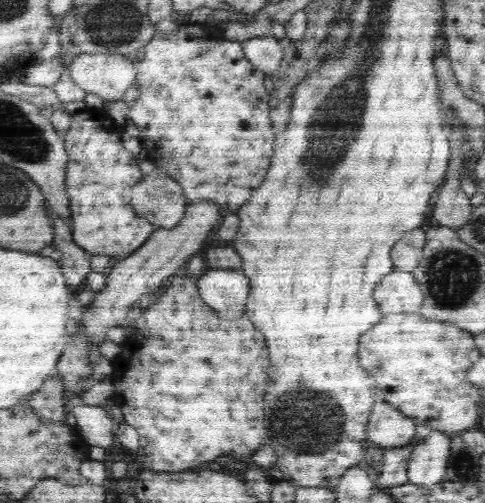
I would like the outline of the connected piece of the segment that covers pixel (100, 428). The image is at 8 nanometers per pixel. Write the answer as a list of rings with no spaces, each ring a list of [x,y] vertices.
[[[80,404],[71,407],[71,411],[76,417],[76,429],[84,442],[104,449],[112,444],[117,425],[108,413],[107,405]]]

